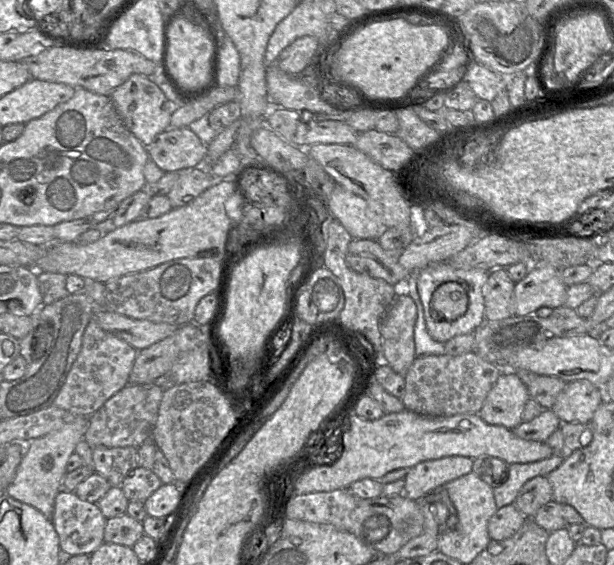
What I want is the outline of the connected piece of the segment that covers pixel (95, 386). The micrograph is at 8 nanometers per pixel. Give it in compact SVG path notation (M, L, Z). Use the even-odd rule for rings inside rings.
M91 318L83 335L80 353L52 406L75 415L92 415L129 384L129 376L137 354L138 351L134 347L101 329Z

